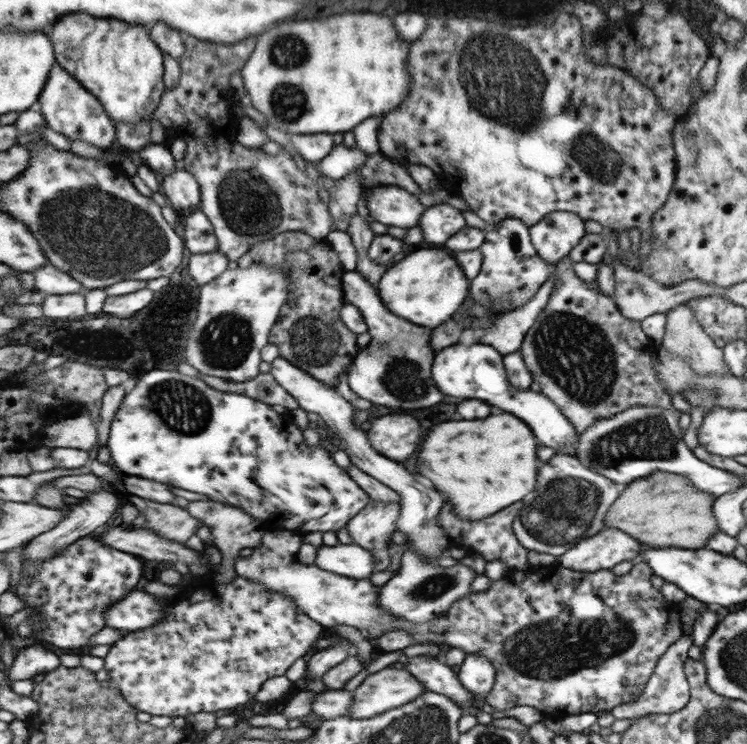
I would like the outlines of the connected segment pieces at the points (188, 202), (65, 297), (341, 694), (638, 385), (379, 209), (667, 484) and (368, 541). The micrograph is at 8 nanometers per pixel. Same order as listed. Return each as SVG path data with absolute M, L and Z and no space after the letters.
M180 167L176 172L164 176L162 193L165 193L173 206L183 214L184 210L201 207L201 202L203 201L203 190L201 182L197 179L197 175L193 171Z
M82 293L46 295L42 303L48 318L80 318L88 314L87 295Z
M328 689L316 693L312 704L312 712L322 719L349 717L352 706L353 692L343 689Z
M566 256L555 265L557 279L548 302L538 313L519 350L533 381L540 386L541 393L563 411L569 422L577 428L578 436L582 436L603 418L614 417L634 405L673 408L671 396L668 396L663 382L659 381L657 370L652 364L652 354L656 348L640 348L650 346L641 321L626 318L612 297L588 288L584 280L576 276L574 263L572 258Z
M378 185L367 194L369 216L386 227L416 227L424 206L418 197L398 185Z
M656 471L640 482L622 487L622 492L605 514L605 526L622 530L647 546L683 547L686 550L696 550L706 547L708 539L719 530L718 523L712 514L712 505L716 497L694 487L691 480L681 474Z
M371 501L365 509L360 510L352 520L347 522L348 534L352 542L373 551L377 558L375 572L380 572L391 563L390 534L396 531L399 510L398 503Z

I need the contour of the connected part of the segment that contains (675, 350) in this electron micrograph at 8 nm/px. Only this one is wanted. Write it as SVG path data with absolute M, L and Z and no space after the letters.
M690 303L678 305L666 313L667 323L661 346L674 356L681 356L690 368L698 374L731 374L728 363L722 356L722 348L713 341L711 335L701 326L700 321L690 307Z

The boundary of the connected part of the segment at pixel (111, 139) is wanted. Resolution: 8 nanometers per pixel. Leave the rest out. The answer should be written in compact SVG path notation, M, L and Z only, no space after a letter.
M59 62L54 65L52 78L45 93L42 94L40 102L48 126L71 140L84 140L94 144L103 152L111 150L119 140L118 124L109 111L105 110L101 98L84 87L78 78L70 74L70 71L66 70Z

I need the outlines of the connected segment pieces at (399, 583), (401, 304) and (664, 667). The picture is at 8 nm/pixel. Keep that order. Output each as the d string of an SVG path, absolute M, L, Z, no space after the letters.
M411 549L405 551L397 574L380 587L382 610L392 615L399 623L411 622L421 624L439 618L442 612L447 612L457 600L472 593L470 584L478 574L464 566L454 564L450 568L439 565L428 565Z
M416 250L392 266L380 278L378 290L386 298L386 306L400 318L420 326L438 326L446 322L468 296L468 278L462 274L454 258L442 250Z
M682 637L680 641L669 646L668 652L657 662L656 672L649 678L642 694L633 702L619 705L613 709L611 713L614 718L624 720L624 718L638 718L647 714L672 714L689 705L691 690L685 674L685 660L688 658L688 650L692 645L693 642L690 638Z

